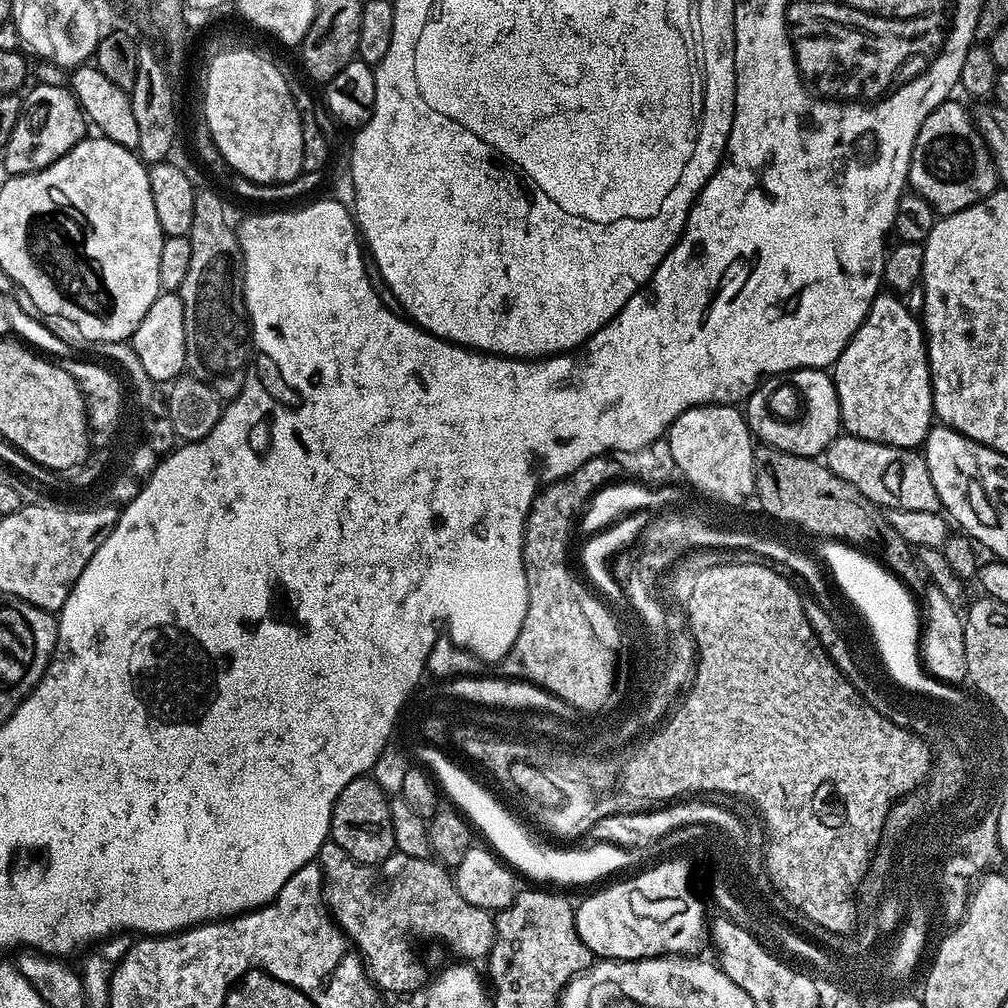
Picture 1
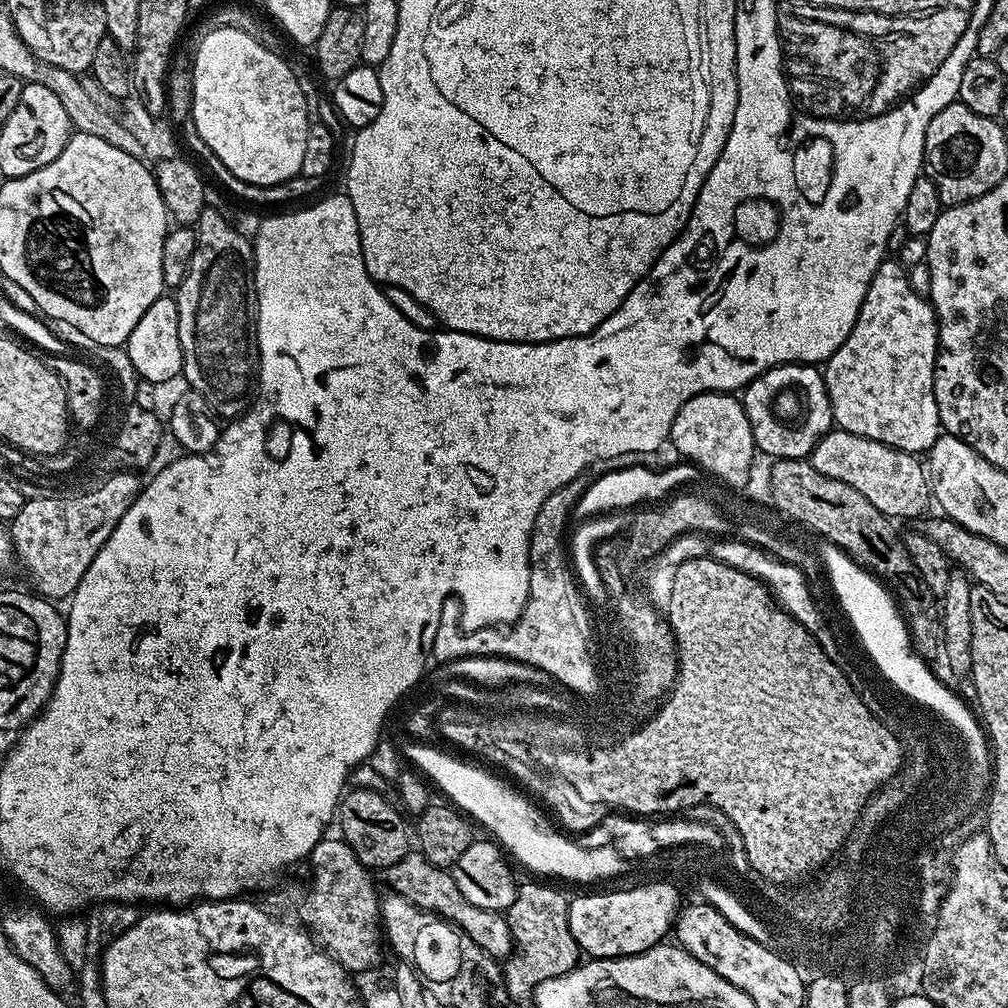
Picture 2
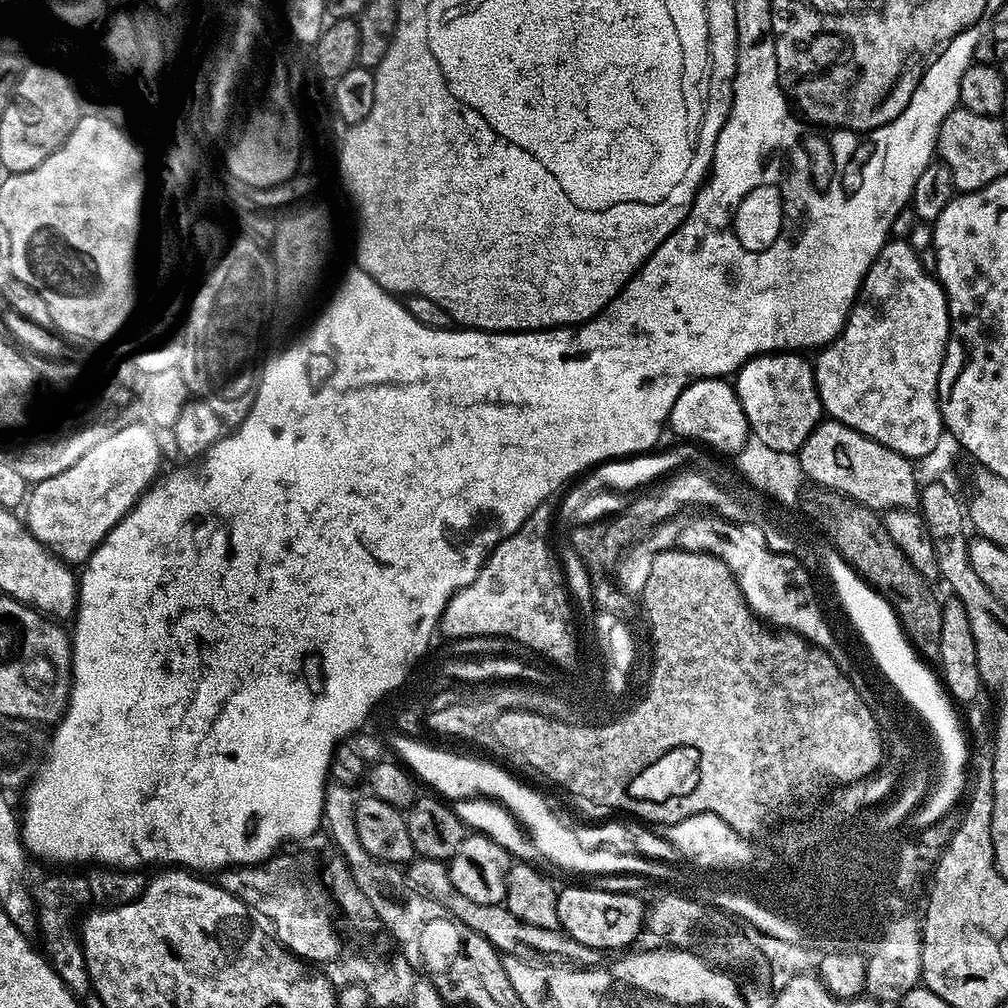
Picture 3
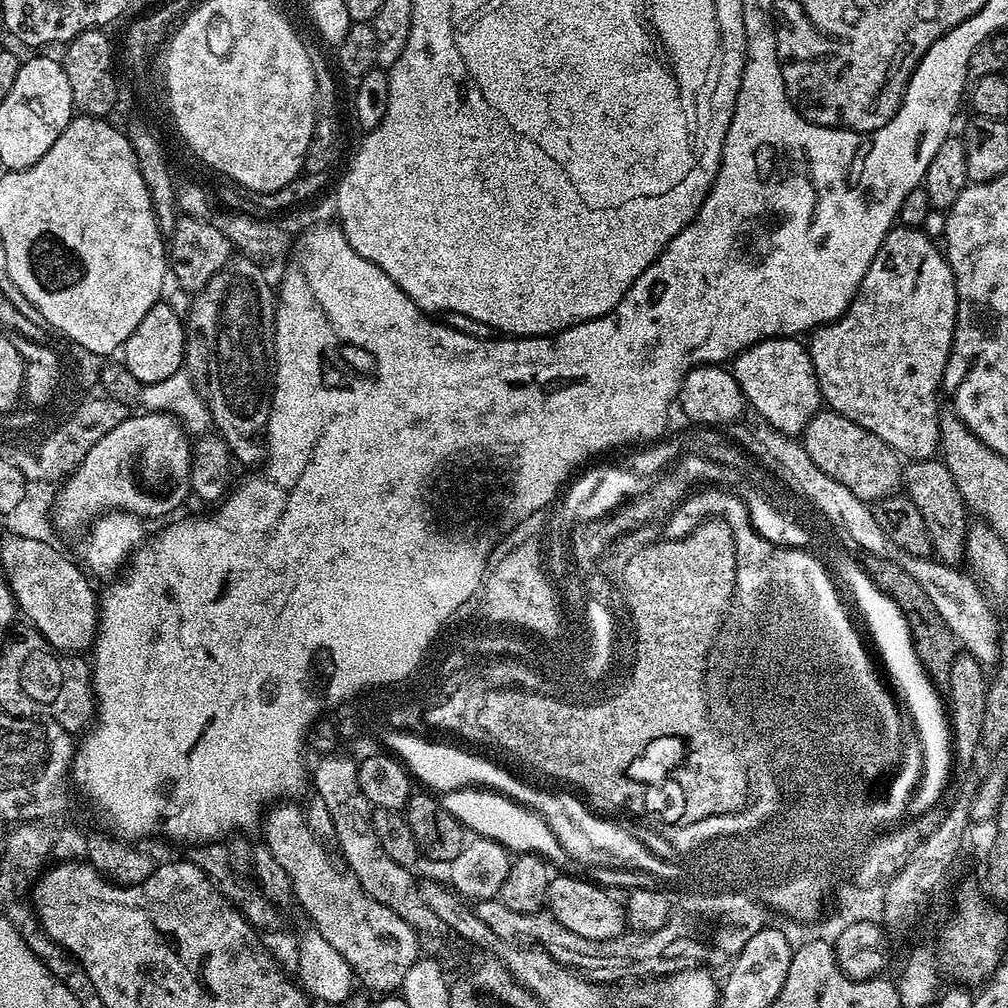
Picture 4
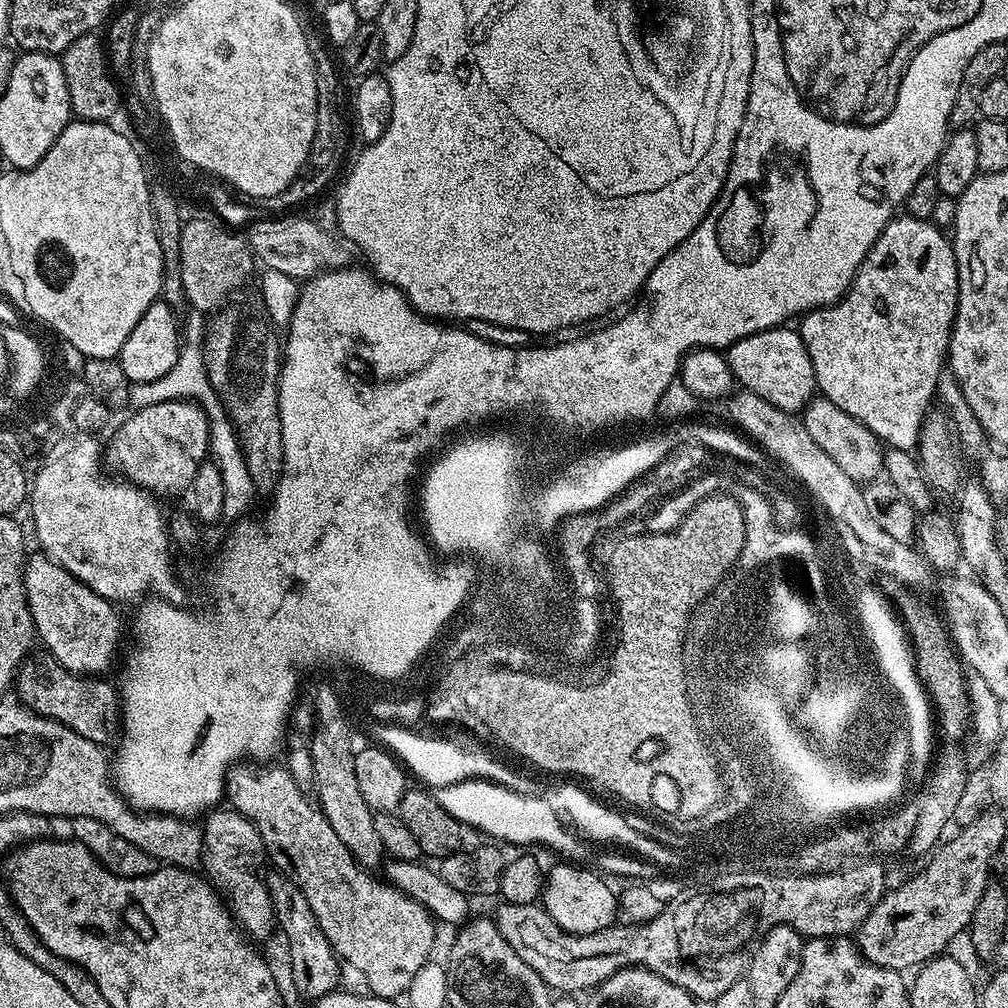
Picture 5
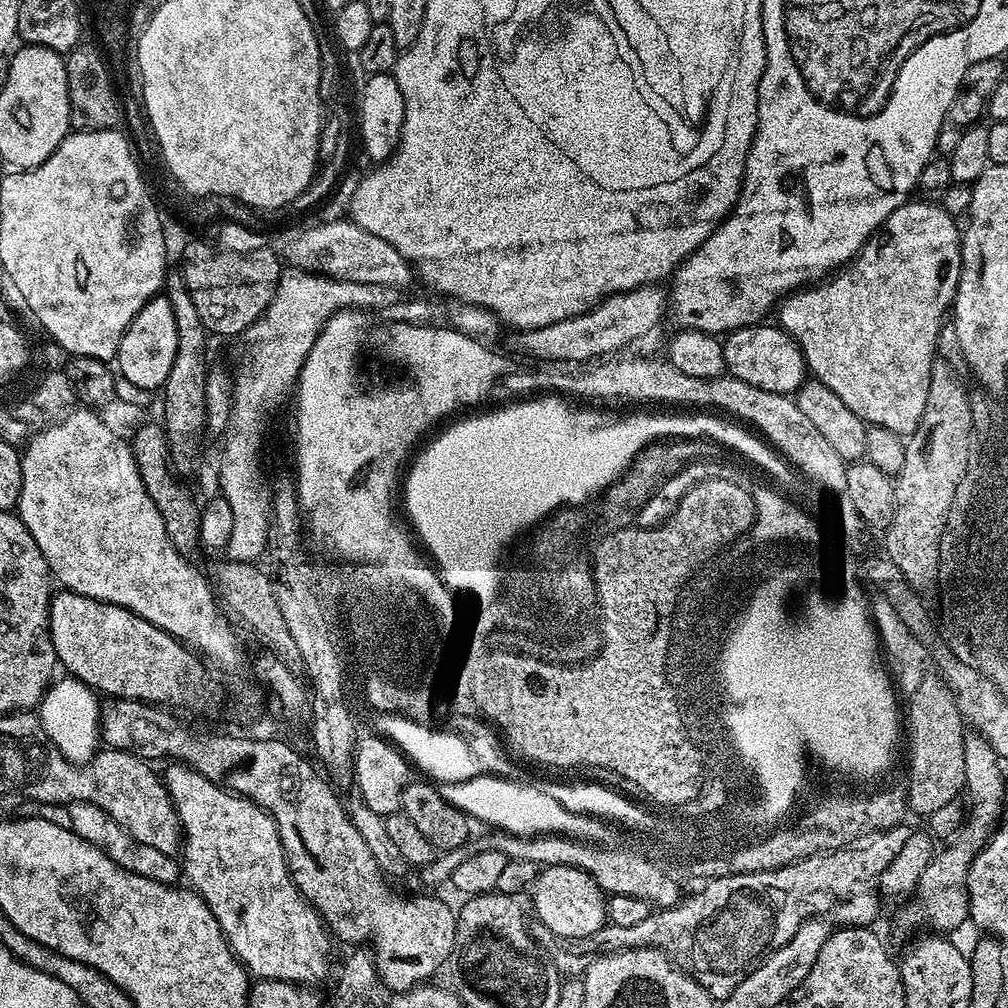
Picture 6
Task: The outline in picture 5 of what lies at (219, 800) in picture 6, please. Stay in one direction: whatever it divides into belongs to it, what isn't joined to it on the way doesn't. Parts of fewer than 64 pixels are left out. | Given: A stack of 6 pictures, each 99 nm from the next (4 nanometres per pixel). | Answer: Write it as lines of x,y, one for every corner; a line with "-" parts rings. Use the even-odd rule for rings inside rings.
235,810
220,811
213,811
207,817
209,820
203,821
202,824
204,833
203,871
206,873
207,879
219,889
223,899
230,905
239,927
253,941
264,940
271,934
272,926
274,927
271,895
268,893
265,877
256,869
260,864
259,854
240,852
240,848
259,849
261,847
260,834
252,825
251,820
248,820
240,812

